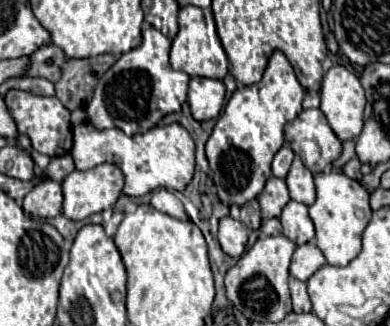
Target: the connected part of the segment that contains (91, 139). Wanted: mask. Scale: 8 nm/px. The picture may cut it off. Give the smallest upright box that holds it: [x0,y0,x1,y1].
[71,121,195,197]

